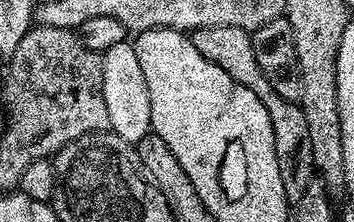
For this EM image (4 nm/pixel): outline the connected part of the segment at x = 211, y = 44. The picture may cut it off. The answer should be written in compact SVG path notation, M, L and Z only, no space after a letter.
M213 25L199 27L190 32L190 37L197 53L201 53L205 61L225 69L225 73L229 73L229 77L233 77L237 85L245 85L245 89L250 89L252 93L257 93L257 97L261 97L261 105L265 105L265 113L269 113L269 121L273 121L277 165L281 169L281 185L285 185L285 197L291 205L301 201L316 174L316 169L311 164L313 149L309 149L309 129L305 129L305 113L302 107L298 102L281 97L281 93L277 93L277 89L269 85L265 73L261 73L261 65L257 65L257 53L253 53L251 32L237 29L237 25Z

